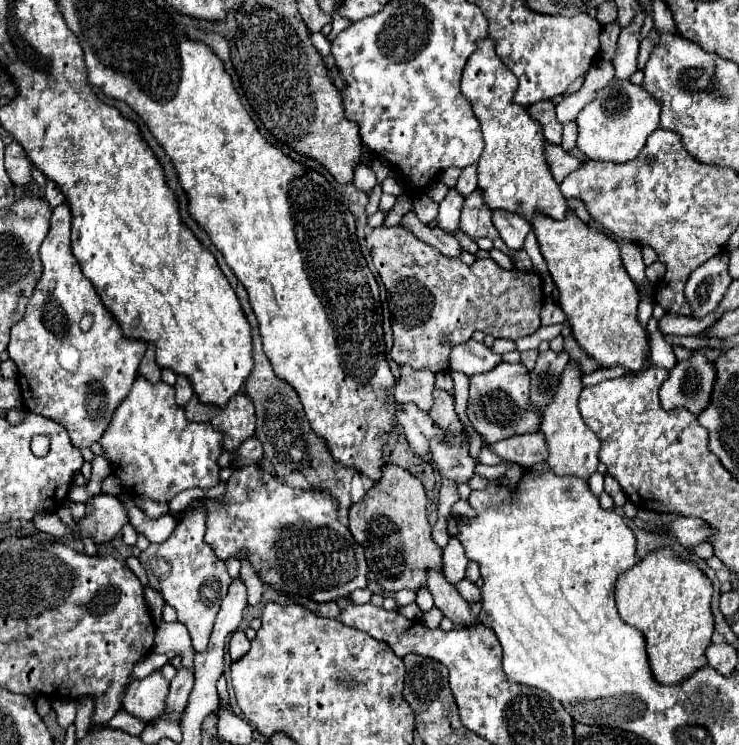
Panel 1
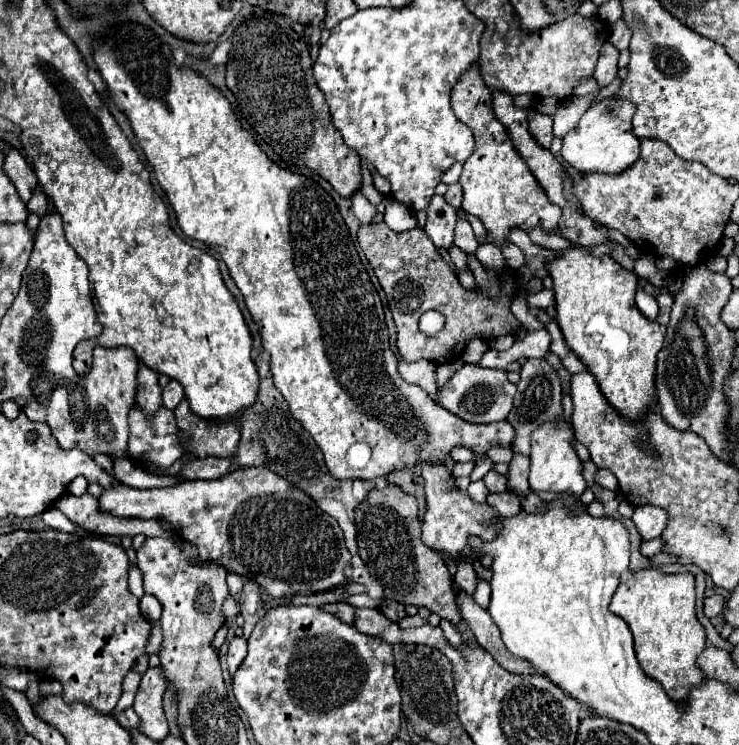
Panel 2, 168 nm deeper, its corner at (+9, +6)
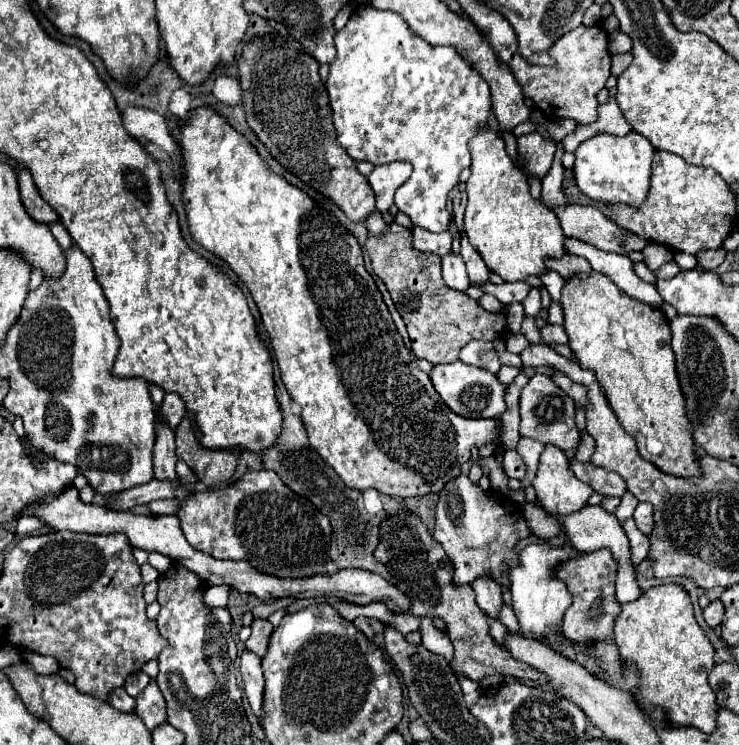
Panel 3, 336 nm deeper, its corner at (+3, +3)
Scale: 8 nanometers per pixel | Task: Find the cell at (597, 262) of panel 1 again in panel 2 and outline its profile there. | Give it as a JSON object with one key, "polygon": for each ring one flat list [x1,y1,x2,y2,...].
{"polygon":[[571,244,565,250,555,252,557,256,547,262,547,272,553,278,553,292,557,304,557,324,563,332,567,346,581,358,581,362,589,368,589,372,597,378,597,384,609,404,617,408,627,418,639,418,645,414,649,406,655,404,655,360,657,352,663,346,665,326,657,322,649,322,635,306,637,292,637,276,629,270,621,268,609,256,595,256,585,246]]}

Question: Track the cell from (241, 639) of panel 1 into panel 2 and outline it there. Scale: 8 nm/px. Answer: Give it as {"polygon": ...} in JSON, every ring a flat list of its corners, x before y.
{"polygon":[[233,636,229,640,229,648,227,648,227,666,229,666,229,672,233,674,237,670,237,666,243,662,245,658,245,652,247,652,247,640,243,636]]}

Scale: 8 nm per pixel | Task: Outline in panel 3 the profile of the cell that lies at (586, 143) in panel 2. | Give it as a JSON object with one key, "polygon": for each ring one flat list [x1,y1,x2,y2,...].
{"polygon":[[609,133,595,135,579,145,575,151,575,181,577,187,593,201,605,205,631,205,641,207,649,193,651,159,655,147,639,133,629,133,625,137,615,137]]}

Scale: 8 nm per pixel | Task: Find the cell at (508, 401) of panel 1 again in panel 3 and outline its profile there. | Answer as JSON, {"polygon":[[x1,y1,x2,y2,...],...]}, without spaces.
{"polygon":[[461,361,449,363,449,365,435,365,429,373,437,393,443,397,445,405,461,415,461,417,471,417,471,419,481,419,481,417,495,417,505,411,505,385,499,383,499,379,493,373,483,373,483,369,475,369,471,365,465,365]]}

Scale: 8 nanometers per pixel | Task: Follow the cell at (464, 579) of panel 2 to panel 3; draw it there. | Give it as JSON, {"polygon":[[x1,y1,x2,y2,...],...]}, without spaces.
{"polygon":[[477,579,473,581,473,591,475,591,475,603,477,607,487,613,491,619,499,619,499,611,503,607,503,595,501,587,495,581,489,579]]}

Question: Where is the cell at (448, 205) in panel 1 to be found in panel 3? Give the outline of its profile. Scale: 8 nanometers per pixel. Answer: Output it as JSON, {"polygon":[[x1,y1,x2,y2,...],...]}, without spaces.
{"polygon":[[447,253,447,257,443,257,443,281,449,289,461,291,461,293,465,293,469,289,465,265,459,255]]}

